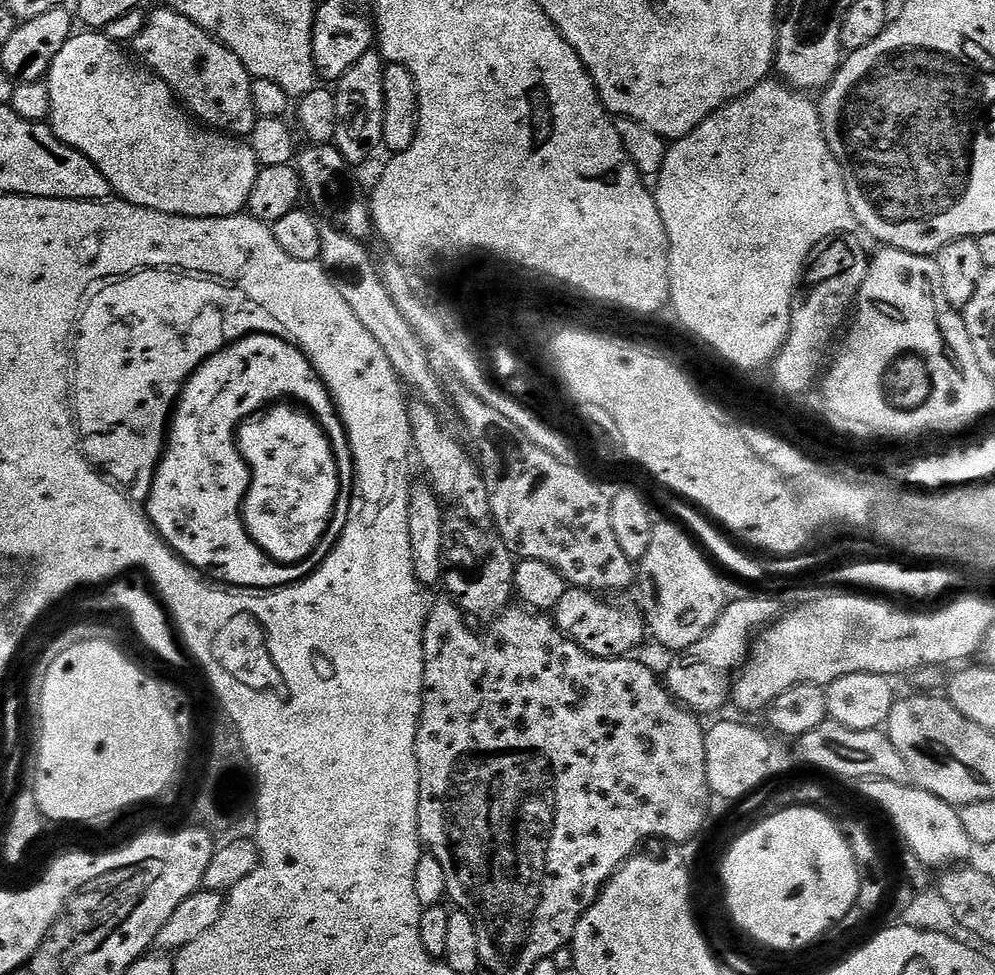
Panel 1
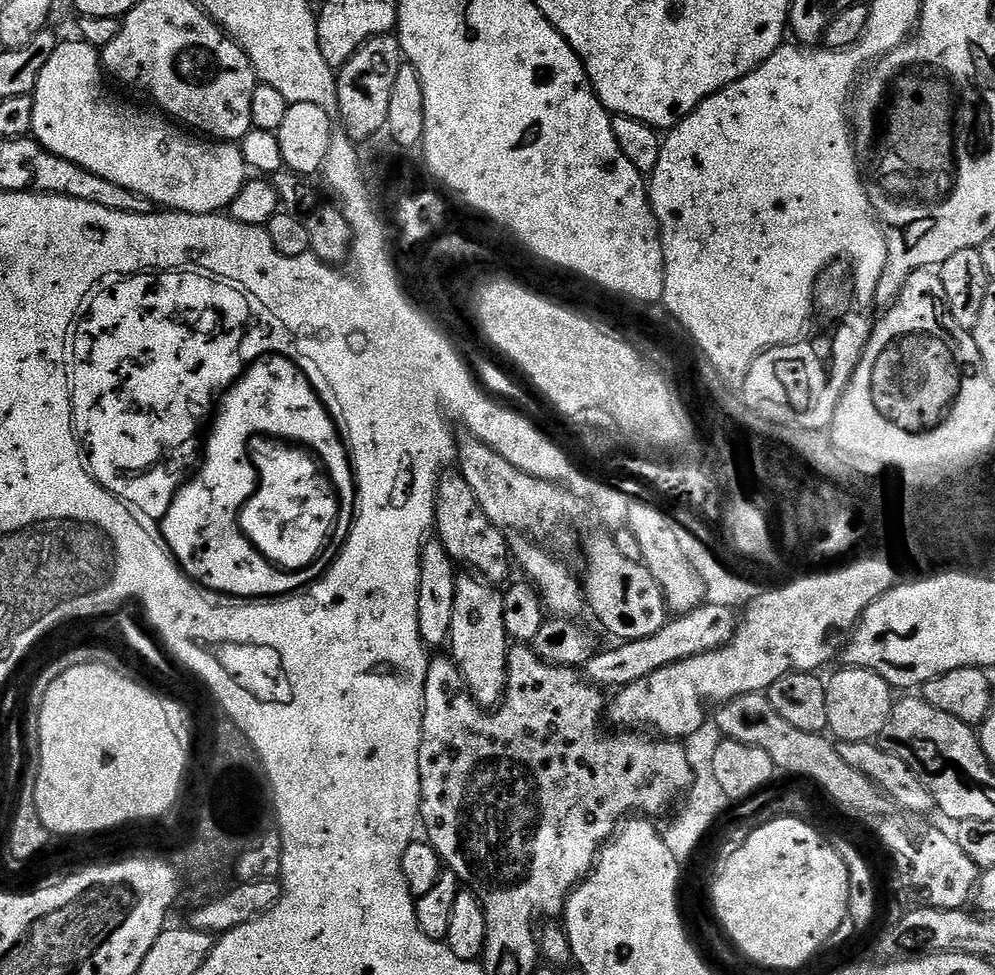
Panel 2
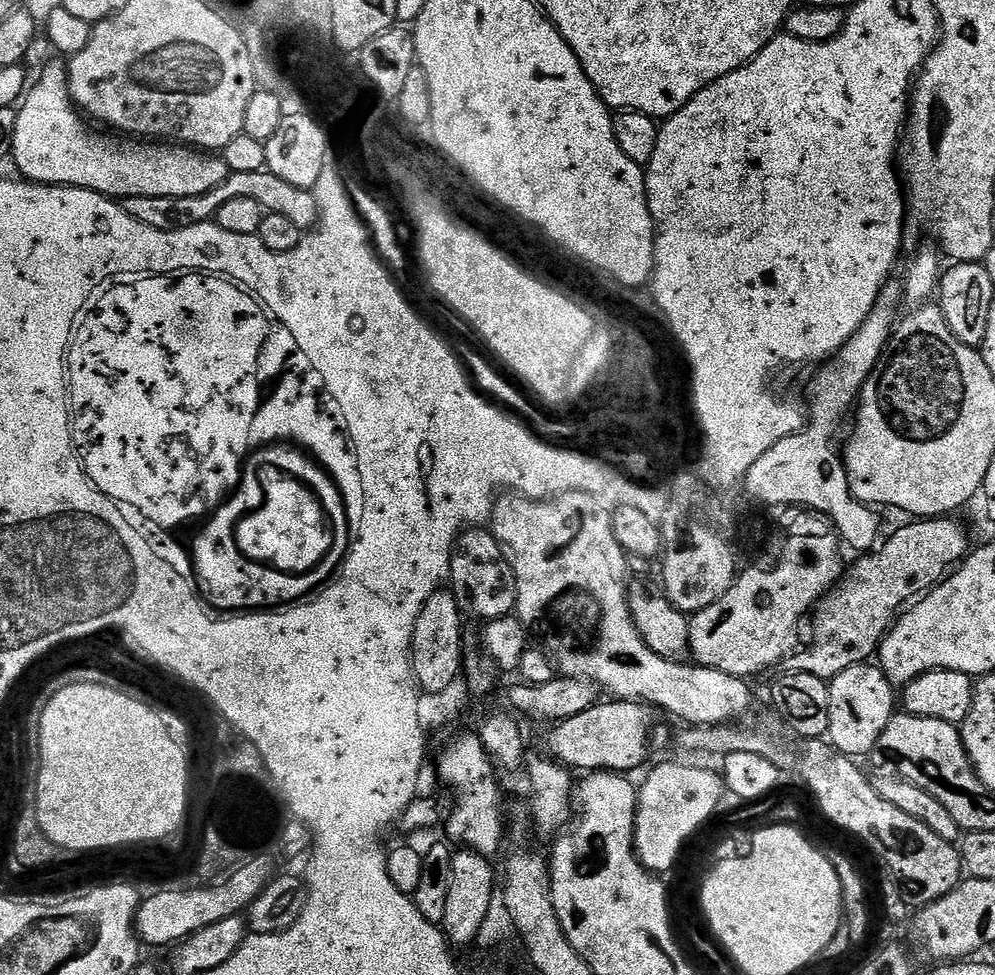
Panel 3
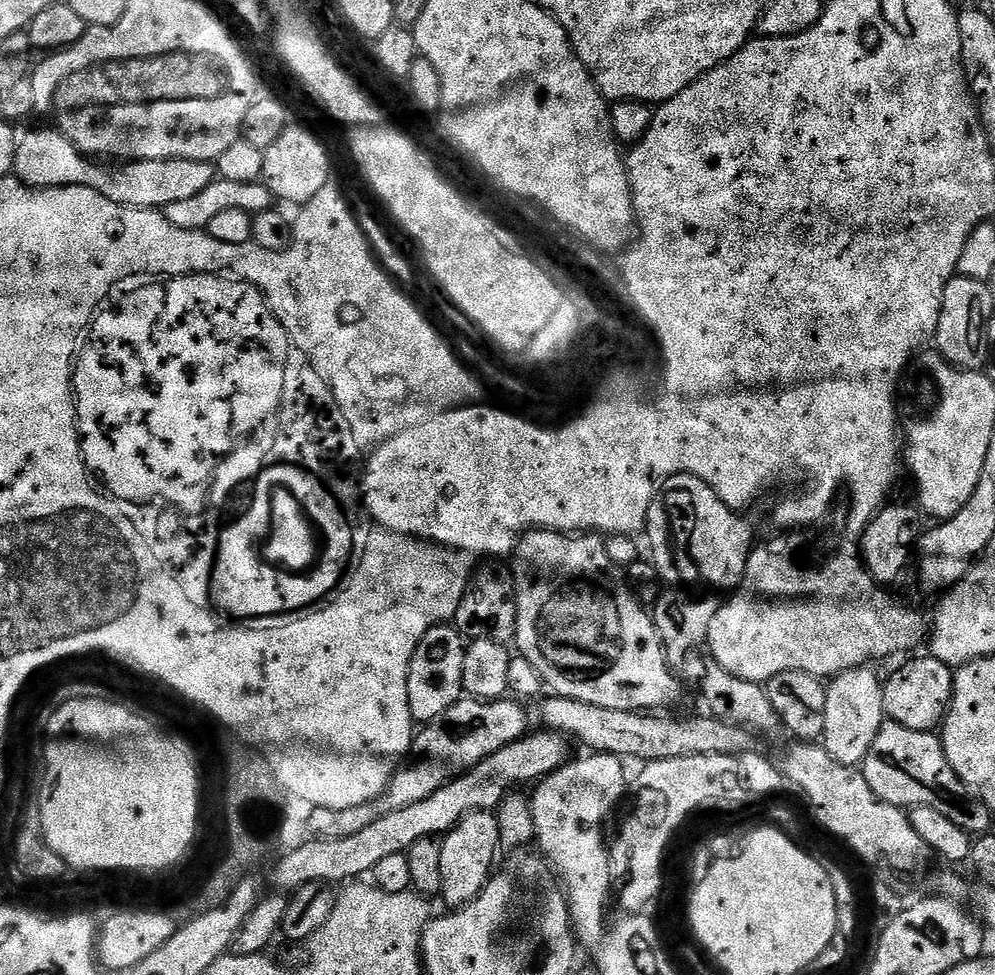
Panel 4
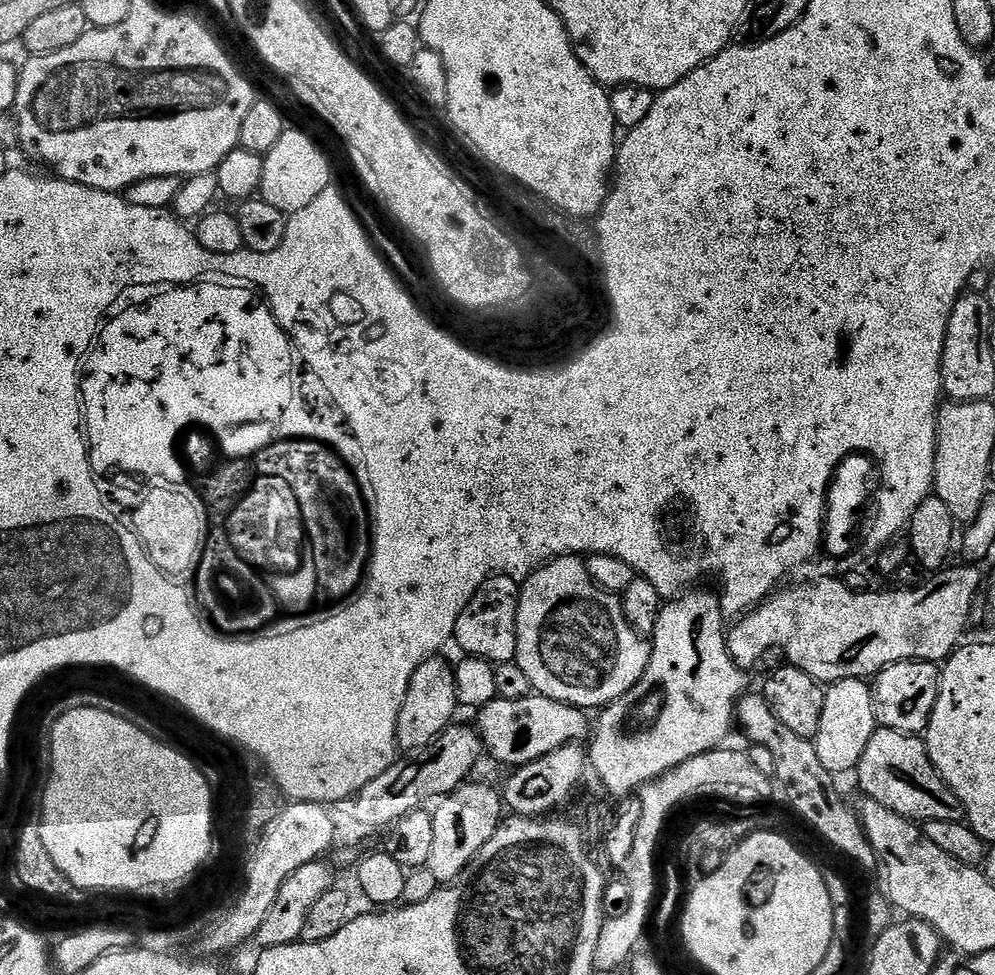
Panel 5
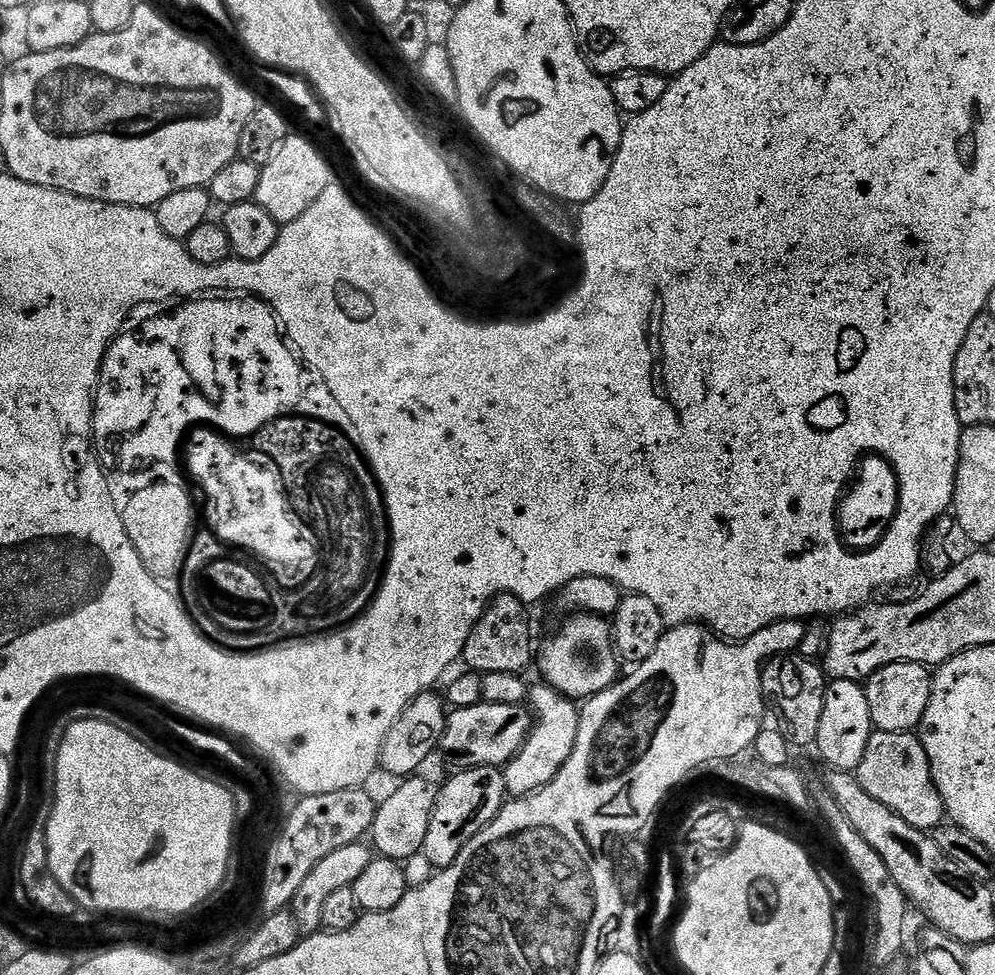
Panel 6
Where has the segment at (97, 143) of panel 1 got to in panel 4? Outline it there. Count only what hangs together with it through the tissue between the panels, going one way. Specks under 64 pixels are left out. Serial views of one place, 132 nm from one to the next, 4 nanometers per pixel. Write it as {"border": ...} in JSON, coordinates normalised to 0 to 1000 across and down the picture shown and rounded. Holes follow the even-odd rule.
{"border":[[[55,130],[40,131],[37,135],[28,135],[19,141],[16,149],[16,184],[29,189],[31,193],[69,193],[82,191],[103,199],[103,203],[111,203],[111,207],[125,209],[128,213],[155,213],[165,214],[171,207],[180,207],[207,195],[213,185],[218,184],[219,177],[208,164],[135,164],[120,169],[121,173],[109,166],[97,166],[84,157],[78,155],[69,144]]]}

